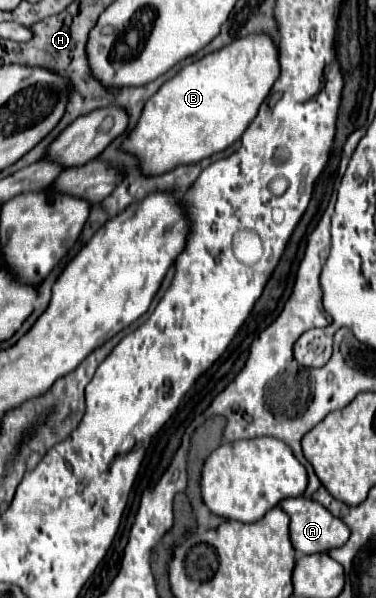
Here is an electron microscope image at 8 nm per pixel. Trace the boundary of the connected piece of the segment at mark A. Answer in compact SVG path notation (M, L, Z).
M296 497L296 499L282 499L278 507L290 517L290 541L298 555L310 555L310 553L324 553L328 549L336 549L348 541L348 527L344 521L328 513L322 505L318 505L312 499Z

